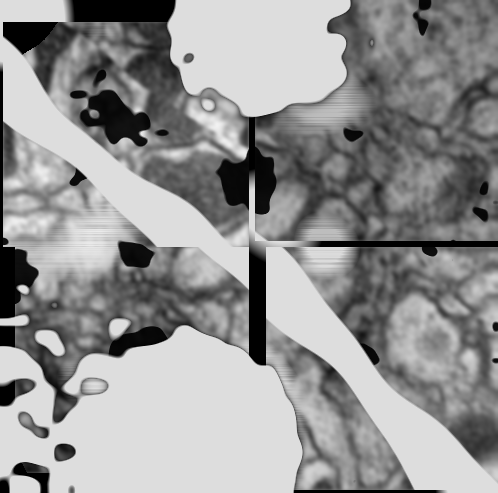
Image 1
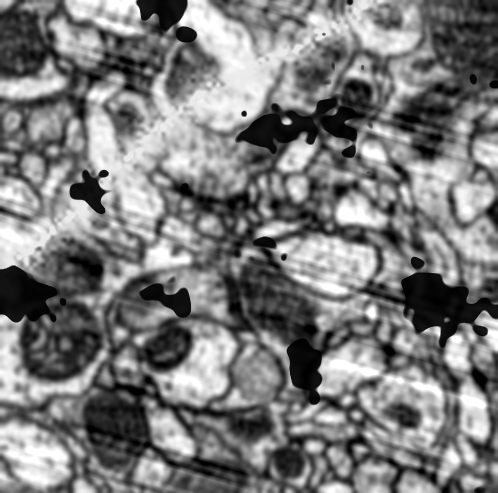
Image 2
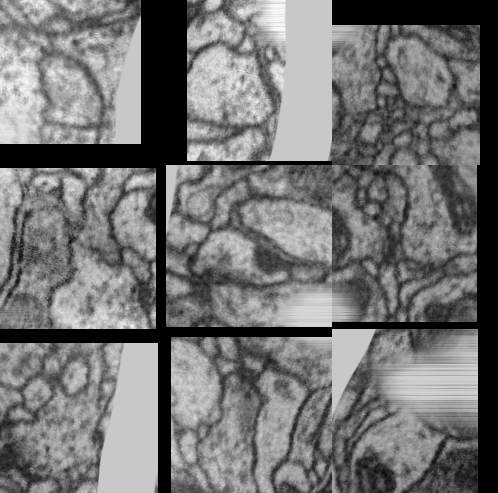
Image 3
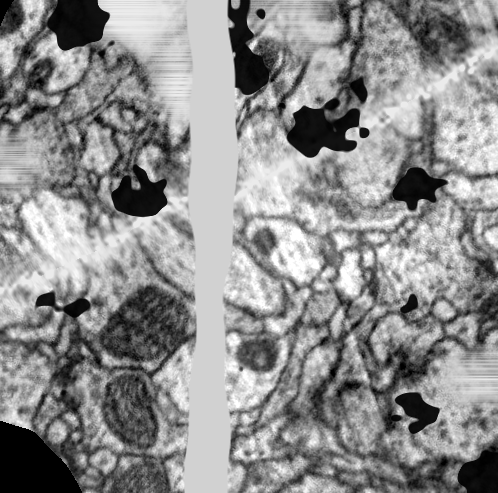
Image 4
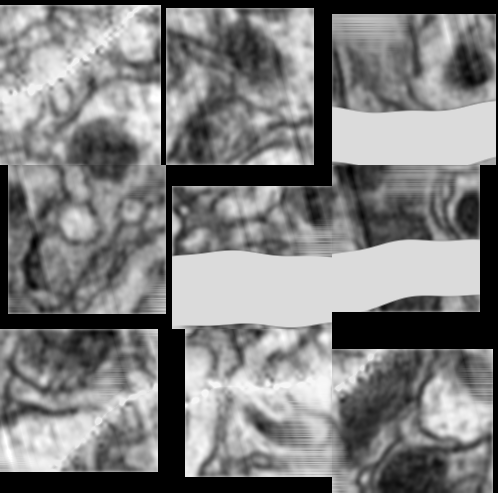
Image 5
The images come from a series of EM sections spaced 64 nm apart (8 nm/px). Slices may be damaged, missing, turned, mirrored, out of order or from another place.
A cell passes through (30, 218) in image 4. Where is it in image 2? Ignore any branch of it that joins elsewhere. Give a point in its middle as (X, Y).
(362, 360)

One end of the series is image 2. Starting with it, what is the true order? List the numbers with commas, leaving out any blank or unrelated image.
2, 5, 1, 3, 4

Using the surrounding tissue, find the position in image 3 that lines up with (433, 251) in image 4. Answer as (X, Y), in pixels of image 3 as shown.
(51, 470)

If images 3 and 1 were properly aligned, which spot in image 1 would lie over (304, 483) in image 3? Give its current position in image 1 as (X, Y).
(307, 483)

